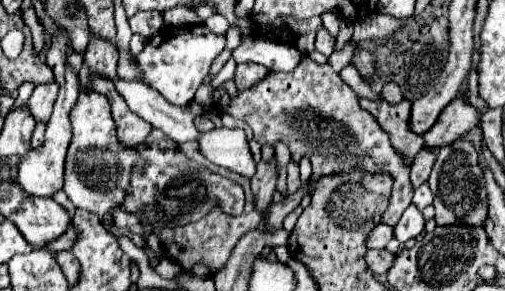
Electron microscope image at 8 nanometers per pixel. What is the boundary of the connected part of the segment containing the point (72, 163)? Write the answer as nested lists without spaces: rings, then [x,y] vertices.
[[[96,90],[82,92],[70,112],[72,122],[72,142],[66,154],[66,170],[64,170],[64,192],[70,202],[86,212],[100,216],[102,226],[112,230],[112,210],[122,208],[124,196],[130,188],[132,168],[136,160],[140,160],[138,148],[128,148],[120,144],[116,134],[116,122],[110,114],[108,98]]]

